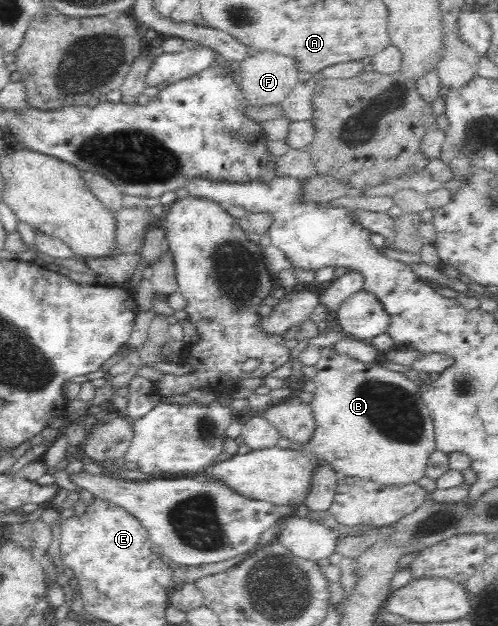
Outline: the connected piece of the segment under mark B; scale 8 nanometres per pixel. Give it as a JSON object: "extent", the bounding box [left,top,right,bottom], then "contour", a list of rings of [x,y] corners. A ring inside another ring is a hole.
{"extent":[307,346,436,486],"contour":[[[332,346],[320,350],[314,378],[316,390],[310,404],[316,428],[307,447],[322,459],[324,465],[335,471],[337,479],[359,478],[377,486],[417,484],[425,477],[427,461],[436,450],[434,423],[421,396],[423,388],[403,373],[386,369],[382,362],[368,365]]]}

